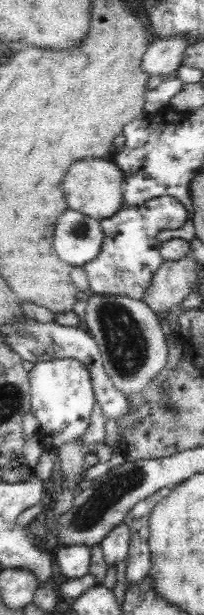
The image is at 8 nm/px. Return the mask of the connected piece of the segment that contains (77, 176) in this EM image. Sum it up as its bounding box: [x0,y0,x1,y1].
[62,158,124,219]

